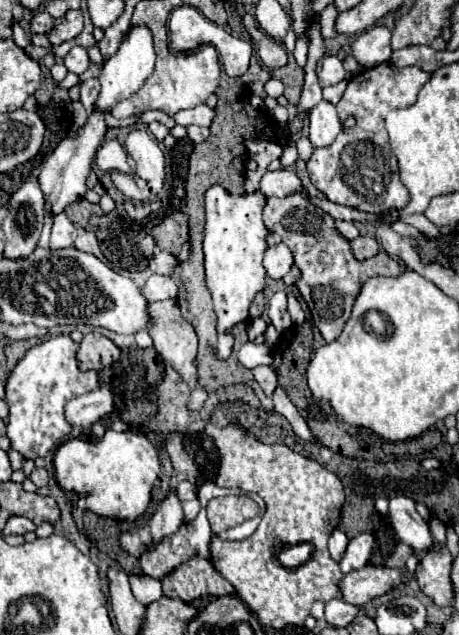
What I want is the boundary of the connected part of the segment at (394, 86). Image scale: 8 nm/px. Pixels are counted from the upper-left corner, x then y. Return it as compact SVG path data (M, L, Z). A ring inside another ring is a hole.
M392 62L376 64L350 78L348 88L338 106L338 118L342 124L354 118L354 126L342 126L334 144L326 148L314 148L308 160L310 182L332 202L364 212L388 212L392 208L404 208L410 202L406 186L398 178L398 162L390 150L388 134L384 128L384 114L398 108L408 108L416 102L416 94L430 74L416 66L398 68Z

